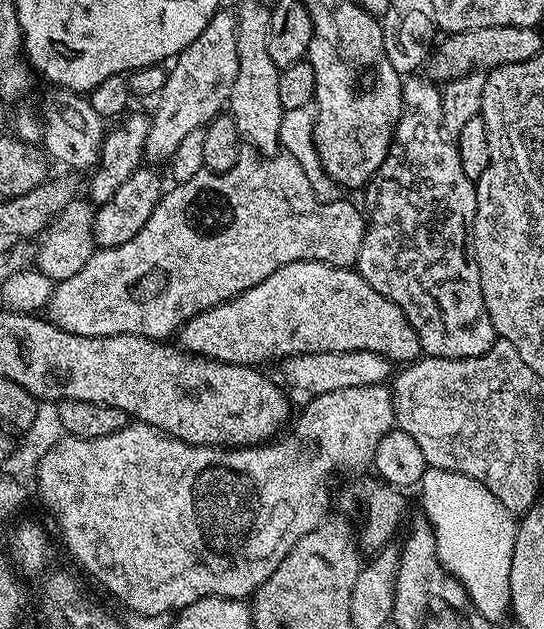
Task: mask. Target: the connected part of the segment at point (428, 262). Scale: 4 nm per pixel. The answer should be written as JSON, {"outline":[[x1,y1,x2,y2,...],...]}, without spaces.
{"outline":[[414,73,402,80,402,116,394,130,388,157,366,184,366,236,356,270,384,297,397,305,412,325,423,352,431,359,480,357,495,341,494,326,484,305,480,273,472,258,476,217,476,183,464,173,458,148,442,129,442,92,429,78]]}

